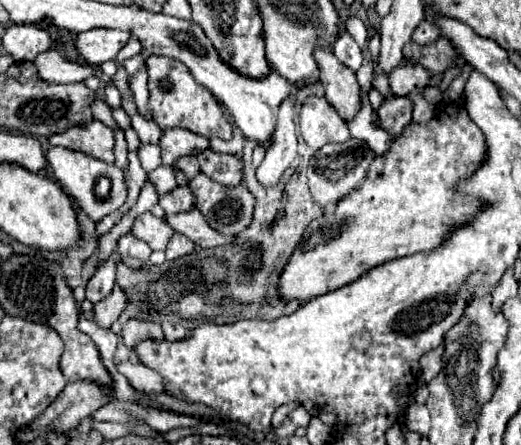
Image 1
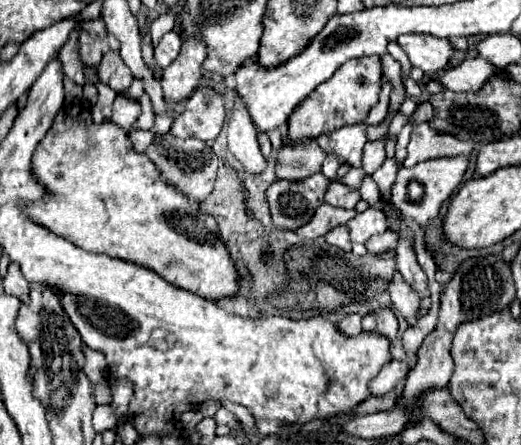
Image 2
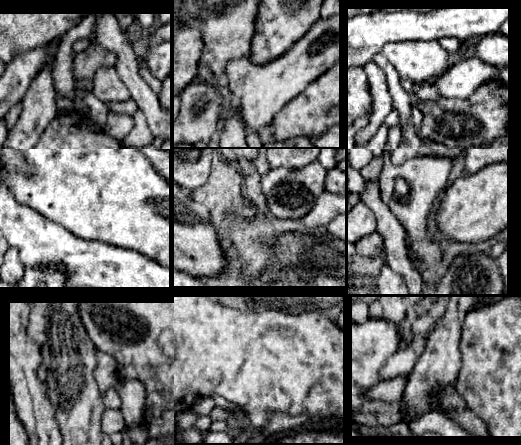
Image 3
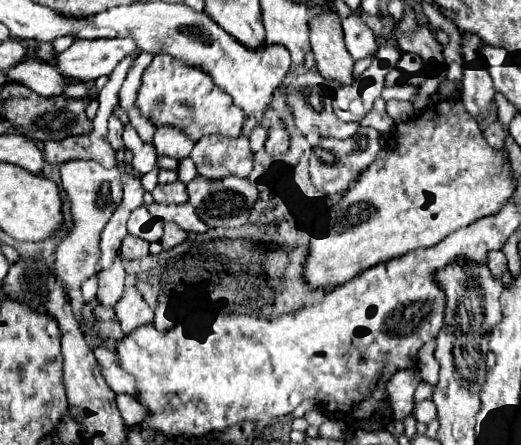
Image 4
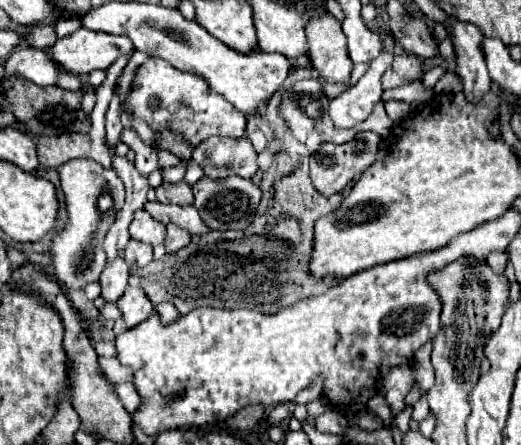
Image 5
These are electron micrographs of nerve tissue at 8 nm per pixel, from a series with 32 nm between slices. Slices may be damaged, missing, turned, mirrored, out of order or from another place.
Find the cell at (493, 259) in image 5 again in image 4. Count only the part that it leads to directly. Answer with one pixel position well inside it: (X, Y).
(498, 261)

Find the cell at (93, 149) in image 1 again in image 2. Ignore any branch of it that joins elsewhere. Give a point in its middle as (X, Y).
(426, 144)

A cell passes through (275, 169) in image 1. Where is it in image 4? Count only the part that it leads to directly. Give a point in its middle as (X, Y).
(278, 144)

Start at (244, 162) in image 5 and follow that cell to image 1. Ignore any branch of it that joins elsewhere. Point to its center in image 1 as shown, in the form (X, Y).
(226, 170)

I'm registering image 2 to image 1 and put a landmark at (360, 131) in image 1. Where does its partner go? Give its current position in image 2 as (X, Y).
(161, 128)

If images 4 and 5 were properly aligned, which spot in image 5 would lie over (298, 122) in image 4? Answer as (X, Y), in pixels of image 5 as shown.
(297, 130)

